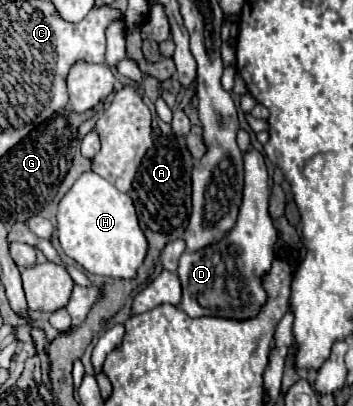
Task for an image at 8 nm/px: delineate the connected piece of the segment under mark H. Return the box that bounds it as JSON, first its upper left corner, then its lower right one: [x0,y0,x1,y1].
[57,170,147,278]

